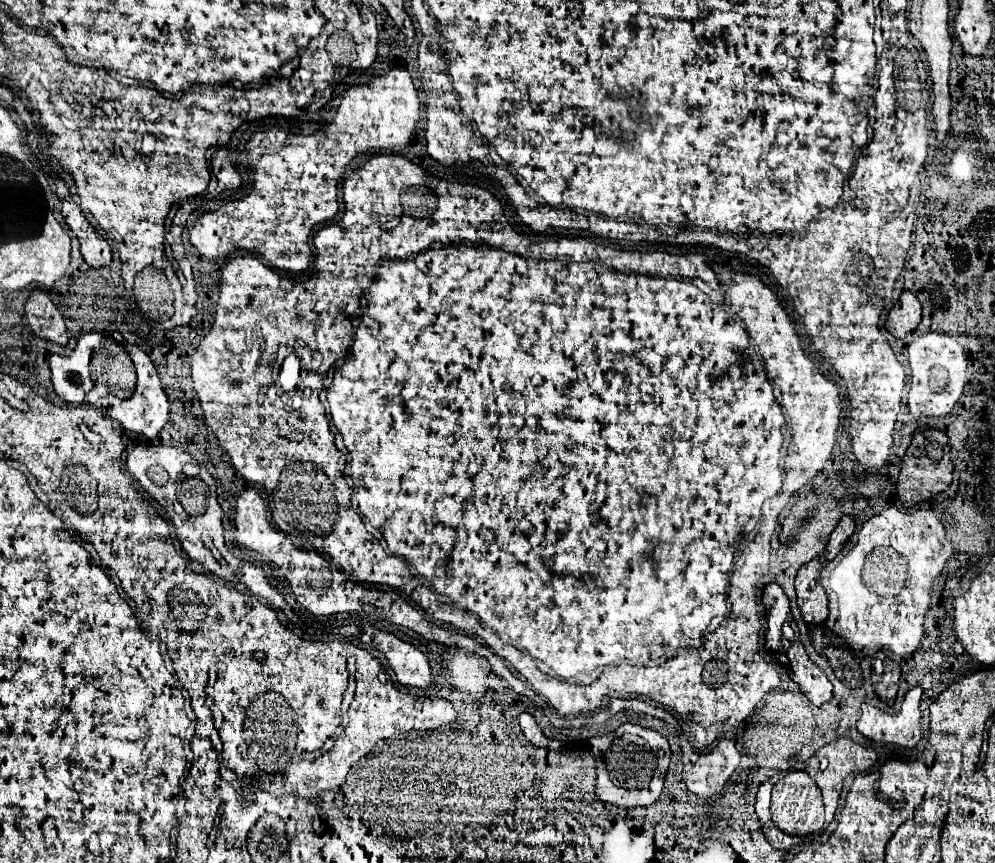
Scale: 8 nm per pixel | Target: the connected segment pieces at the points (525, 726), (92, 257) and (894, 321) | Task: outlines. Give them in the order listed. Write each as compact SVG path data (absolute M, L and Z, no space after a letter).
M523 712L523 714L519 716L519 724L521 724L521 730L523 730L525 738L527 738L533 746L539 746L539 748L545 748L545 750L559 748L559 740L545 736L545 732L541 730L541 726L537 724L537 720L535 720L531 714Z
M81 211L70 214L66 217L66 223L75 232L75 236L81 242L81 254L85 262L91 268L103 268L111 262L111 246L107 244L105 238L101 238L95 228L89 224Z
M905 290L897 300L897 304L889 310L885 328L895 338L905 338L919 326L919 322L921 322L921 304L911 292Z

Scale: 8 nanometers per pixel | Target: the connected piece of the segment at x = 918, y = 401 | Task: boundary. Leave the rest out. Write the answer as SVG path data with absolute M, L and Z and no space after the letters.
M931 332L931 334L915 338L909 344L907 354L909 354L909 362L903 360L903 363L907 367L906 380L910 382L910 390L905 398L910 415L920 421L924 418L941 418L951 414L951 410L957 406L963 394L963 388L967 384L965 350L959 346L959 342L953 336Z

